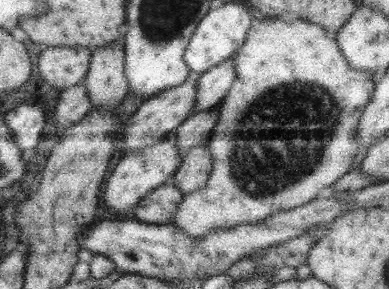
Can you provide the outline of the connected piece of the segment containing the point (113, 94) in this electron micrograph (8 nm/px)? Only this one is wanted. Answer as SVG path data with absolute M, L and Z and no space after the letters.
M114 40L102 48L91 51L90 66L82 84L88 92L92 109L113 109L122 103L129 91L125 76L125 50L122 40Z

